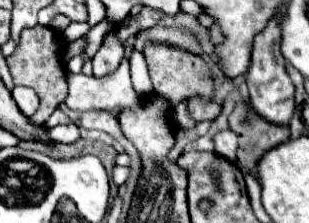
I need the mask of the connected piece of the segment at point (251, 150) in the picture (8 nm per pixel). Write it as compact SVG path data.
M244 103L236 105L228 121L230 121L230 129L238 135L240 141L238 161L240 165L248 167L252 173L256 171L258 161L262 159L264 153L290 139L288 127L270 125L260 115L256 115L252 107L246 107Z

